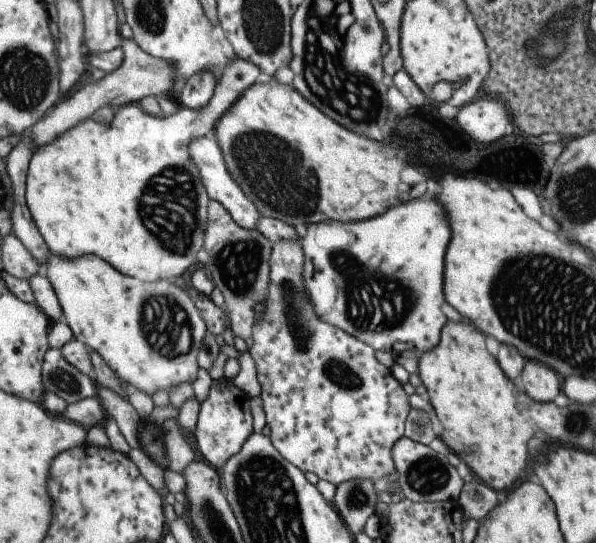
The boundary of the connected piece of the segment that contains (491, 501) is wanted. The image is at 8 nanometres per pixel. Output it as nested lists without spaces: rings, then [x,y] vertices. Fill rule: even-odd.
[[[473,478],[469,484],[462,484],[457,504],[464,518],[472,518],[479,522],[499,504],[499,498],[493,490]]]

